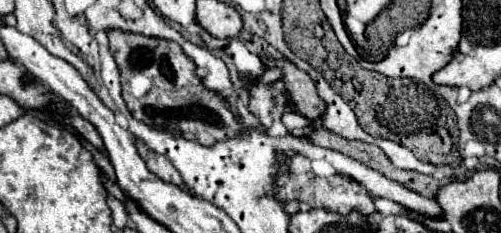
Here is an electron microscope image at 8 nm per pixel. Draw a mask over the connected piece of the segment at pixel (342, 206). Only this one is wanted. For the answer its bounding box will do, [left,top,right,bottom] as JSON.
[277,156,375,216]

